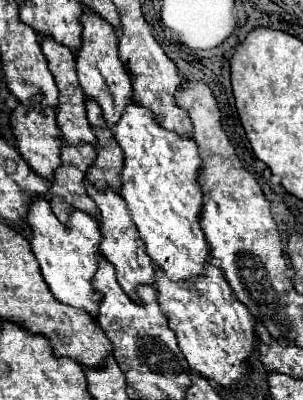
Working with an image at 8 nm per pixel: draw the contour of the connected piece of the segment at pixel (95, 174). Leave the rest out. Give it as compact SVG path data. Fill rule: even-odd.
M87 97L85 103L87 103L89 123L91 123L91 127L95 129L95 135L97 135L97 145L95 145L97 147L97 157L91 163L91 167L87 169L87 179L97 187L109 185L115 191L119 191L119 185L121 185L119 173L121 173L121 167L123 167L121 147L117 145L117 141L113 139L113 135L105 127L101 107L91 97Z

